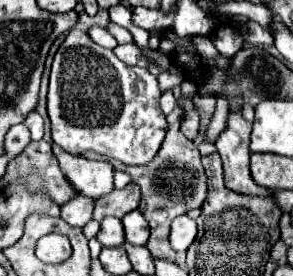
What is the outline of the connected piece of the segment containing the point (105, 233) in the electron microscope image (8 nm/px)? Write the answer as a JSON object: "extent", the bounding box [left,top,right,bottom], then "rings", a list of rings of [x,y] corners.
{"extent":[97,217,125,247],"rings":[[[105,217],[101,221],[101,229],[97,233],[97,241],[103,247],[121,247],[125,243],[125,231],[123,231],[121,219]]]}

